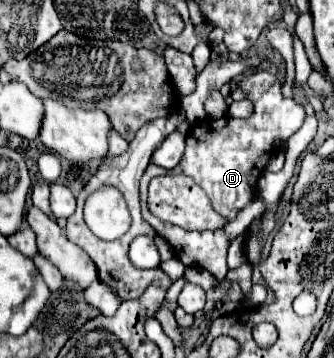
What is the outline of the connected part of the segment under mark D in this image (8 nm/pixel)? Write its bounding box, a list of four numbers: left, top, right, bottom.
[173,70,305,218]

